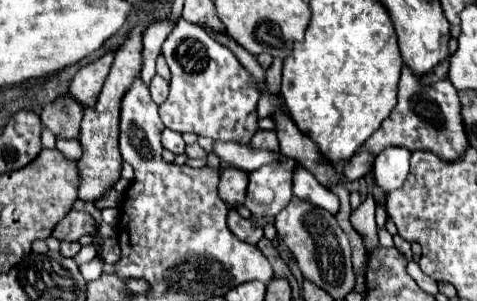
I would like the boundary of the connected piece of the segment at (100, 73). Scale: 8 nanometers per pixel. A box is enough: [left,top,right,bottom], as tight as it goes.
[70,53,114,107]

